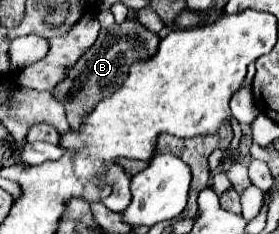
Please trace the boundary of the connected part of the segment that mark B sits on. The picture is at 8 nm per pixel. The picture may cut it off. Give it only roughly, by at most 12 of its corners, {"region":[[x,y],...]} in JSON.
{"region":[[132,19],[100,29],[52,91],[80,129],[160,37]]}

